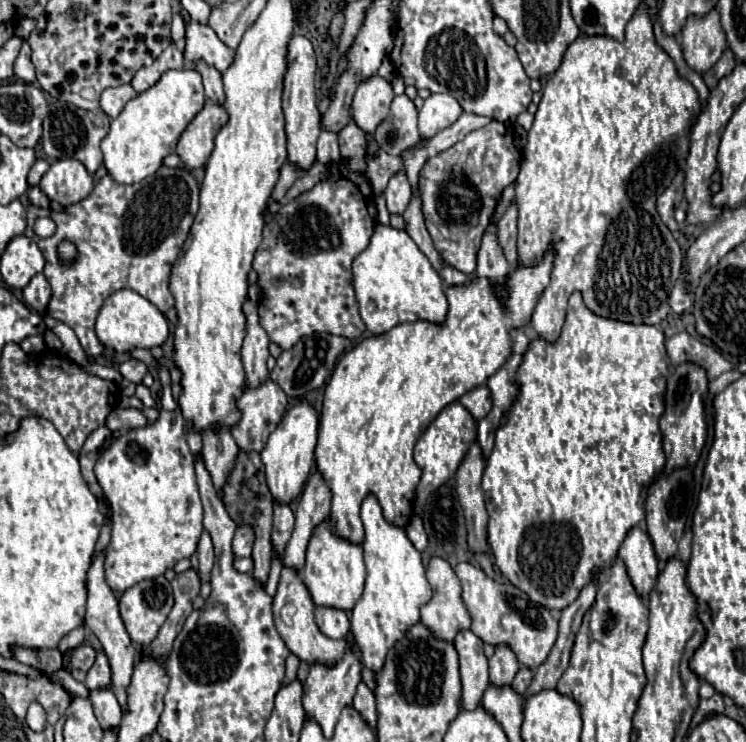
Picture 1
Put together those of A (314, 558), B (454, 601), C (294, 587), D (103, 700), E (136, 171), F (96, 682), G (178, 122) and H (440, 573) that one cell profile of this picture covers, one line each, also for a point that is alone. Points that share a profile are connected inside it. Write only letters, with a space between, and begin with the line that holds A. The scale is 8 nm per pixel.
A
B H
C
D
E G
F

